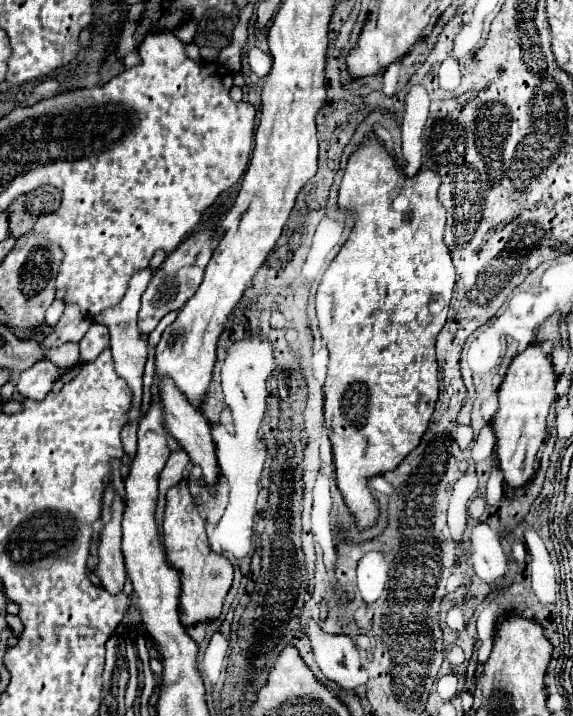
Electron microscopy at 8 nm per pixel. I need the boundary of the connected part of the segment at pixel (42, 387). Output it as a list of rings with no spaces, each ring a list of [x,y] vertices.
[[[40,360],[18,376],[16,388],[24,398],[44,400],[46,394],[52,390],[52,384],[58,380],[58,376],[60,372],[50,360]]]

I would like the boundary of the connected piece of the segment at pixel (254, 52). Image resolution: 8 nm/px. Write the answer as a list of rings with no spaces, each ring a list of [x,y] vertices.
[[[250,48],[248,58],[250,58],[250,68],[258,74],[258,78],[268,76],[268,72],[272,68],[272,58],[266,52],[262,52],[260,48]]]

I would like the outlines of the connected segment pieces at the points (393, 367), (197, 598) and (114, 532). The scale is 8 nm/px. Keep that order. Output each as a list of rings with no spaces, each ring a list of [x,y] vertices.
[[[372,136],[366,140],[364,146],[360,146],[348,160],[344,178],[342,178],[342,186],[340,186],[340,196],[338,196],[338,204],[340,208],[344,208],[348,214],[352,214],[356,218],[356,224],[350,232],[350,238],[346,240],[346,244],[342,246],[342,250],[338,252],[338,256],[332,260],[332,264],[326,268],[324,278],[318,286],[318,294],[316,294],[316,314],[320,320],[320,334],[330,350],[330,364],[328,364],[328,374],[326,374],[326,384],[324,384],[324,424],[328,430],[328,438],[332,444],[332,454],[334,454],[334,466],[336,466],[336,484],[344,496],[346,506],[350,508],[354,520],[356,520],[356,528],[358,530],[368,530],[372,526],[376,526],[380,510],[378,510],[378,502],[374,500],[374,496],[368,490],[368,480],[372,476],[380,476],[386,474],[388,470],[394,470],[422,440],[430,416],[434,412],[434,404],[438,400],[438,364],[436,364],[436,354],[434,354],[434,344],[436,344],[436,336],[442,330],[442,326],[446,324],[446,316],[448,316],[448,306],[450,306],[450,298],[452,298],[452,290],[456,284],[456,276],[454,276],[454,266],[452,266],[452,256],[448,246],[444,244],[444,224],[446,224],[446,216],[444,216],[444,208],[436,198],[436,190],[440,186],[440,178],[432,172],[432,170],[420,170],[416,176],[406,178],[400,170],[400,166],[394,162],[392,154],[382,146],[378,136]]]
[[[180,482],[172,486],[166,494],[166,514],[164,514],[164,548],[166,558],[172,568],[176,568],[182,582],[180,594],[180,620],[184,626],[198,626],[200,622],[212,622],[222,612],[222,602],[232,586],[234,570],[230,560],[222,554],[214,554],[206,528],[204,518],[198,512],[194,498],[188,492],[188,484]]]
[[[116,494],[112,500],[112,520],[104,526],[102,538],[98,544],[98,566],[96,574],[102,580],[104,590],[110,594],[120,594],[126,582],[126,568],[124,568],[124,556],[120,550],[120,540],[122,540],[122,512],[124,512],[124,502]]]

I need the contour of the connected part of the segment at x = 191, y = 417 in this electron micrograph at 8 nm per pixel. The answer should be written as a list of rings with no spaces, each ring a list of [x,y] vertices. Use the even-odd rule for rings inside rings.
[[[168,378],[160,382],[160,402],[162,402],[162,408],[164,408],[164,422],[166,422],[168,432],[188,452],[192,464],[202,468],[202,484],[216,484],[218,460],[216,460],[216,448],[214,448],[214,440],[210,436],[208,420],[202,416],[202,412],[196,406],[192,406],[188,402],[188,398],[182,396],[182,392]]]

